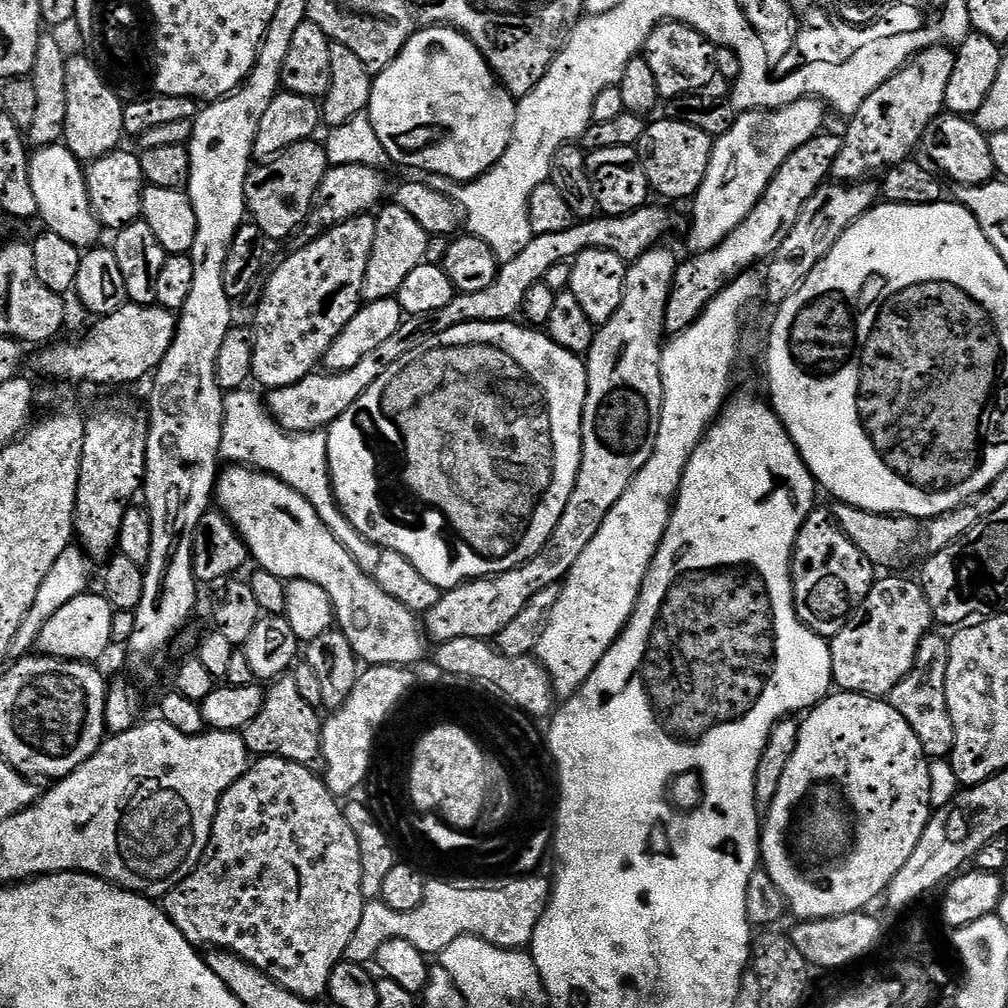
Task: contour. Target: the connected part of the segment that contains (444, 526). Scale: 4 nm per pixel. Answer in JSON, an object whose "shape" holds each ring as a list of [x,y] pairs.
{"shape":[[[516,323],[463,324],[438,334],[438,338],[430,338],[430,342],[418,346],[418,350],[410,350],[406,358],[398,358],[398,362],[386,369],[376,379],[374,386],[370,386],[370,390],[366,390],[366,394],[362,394],[362,398],[358,398],[358,402],[354,402],[354,406],[350,406],[350,410],[346,410],[346,414],[339,416],[327,429],[332,489],[354,530],[382,550],[402,554],[402,558],[418,569],[422,578],[434,582],[434,586],[442,590],[508,572],[539,554],[546,546],[554,526],[558,526],[558,518],[562,518],[562,510],[566,510],[566,502],[578,478],[582,454],[580,431],[588,389],[585,361],[555,344],[543,331]]]}

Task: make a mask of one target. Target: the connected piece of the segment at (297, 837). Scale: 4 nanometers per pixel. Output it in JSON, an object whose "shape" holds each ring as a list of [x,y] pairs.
{"shape":[[[261,756],[253,759],[248,769],[222,794],[218,802],[218,810],[214,814],[214,822],[210,830],[210,838],[206,842],[206,850],[198,862],[198,866],[185,880],[178,882],[162,897],[164,912],[178,926],[178,930],[193,944],[209,944],[212,950],[232,952],[240,960],[250,962],[258,970],[262,970],[274,982],[278,982],[296,996],[315,1002],[319,996],[328,996],[330,974],[336,965],[344,960],[346,946],[350,946],[350,938],[354,938],[354,930],[358,930],[358,922],[362,922],[362,910],[366,903],[362,894],[362,854],[358,854],[358,838],[354,838],[354,830],[350,830],[350,822],[346,822],[344,809],[338,803],[337,797],[326,787],[319,775],[312,773],[313,769],[306,764],[290,762],[277,756]]]}

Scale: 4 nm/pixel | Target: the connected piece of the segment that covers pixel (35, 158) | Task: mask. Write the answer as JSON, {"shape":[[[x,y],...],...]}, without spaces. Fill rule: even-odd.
{"shape":[[[63,142],[35,149],[31,157],[30,184],[34,189],[34,199],[38,202],[39,219],[44,220],[43,227],[66,238],[66,242],[74,242],[78,249],[97,247],[101,243],[102,225],[90,202],[81,161],[76,159]]]}

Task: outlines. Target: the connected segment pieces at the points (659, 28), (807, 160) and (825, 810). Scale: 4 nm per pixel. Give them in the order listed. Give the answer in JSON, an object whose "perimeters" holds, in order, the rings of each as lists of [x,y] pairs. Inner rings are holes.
{"perimeters":[[[[669,20],[658,24],[644,43],[642,59],[650,62],[650,71],[654,74],[654,82],[658,82],[658,90],[665,101],[676,96],[685,96],[691,92],[704,92],[707,84],[716,76],[717,45],[707,40],[698,30],[685,24]]],[[[821,134],[810,138],[776,171],[776,177],[762,194],[758,206],[714,250],[689,255],[688,261],[677,263],[668,305],[664,310],[664,326],[669,333],[686,330],[704,312],[704,308],[728,285],[728,281],[749,271],[756,263],[767,261],[786,242],[786,234],[794,230],[802,206],[810,202],[812,195],[829,179],[832,160],[844,145],[839,135]]],[[[836,690],[825,696],[803,717],[798,734],[798,746],[794,746],[794,754],[790,762],[786,762],[782,782],[778,782],[778,794],[774,796],[771,807],[766,810],[760,829],[760,859],[763,871],[768,872],[770,878],[774,878],[774,884],[782,890],[787,911],[791,915],[793,912],[797,916],[795,918],[797,921],[829,920],[851,912],[862,912],[869,907],[867,904],[871,900],[876,900],[879,896],[881,899],[887,893],[888,883],[896,877],[898,870],[902,870],[902,866],[906,866],[910,854],[914,854],[914,846],[918,846],[928,825],[928,819],[932,817],[934,811],[929,763],[929,757],[925,756],[918,742],[918,734],[910,730],[910,722],[906,722],[906,718],[902,718],[902,714],[898,714],[898,710],[894,710],[894,706],[887,699]]]]}

